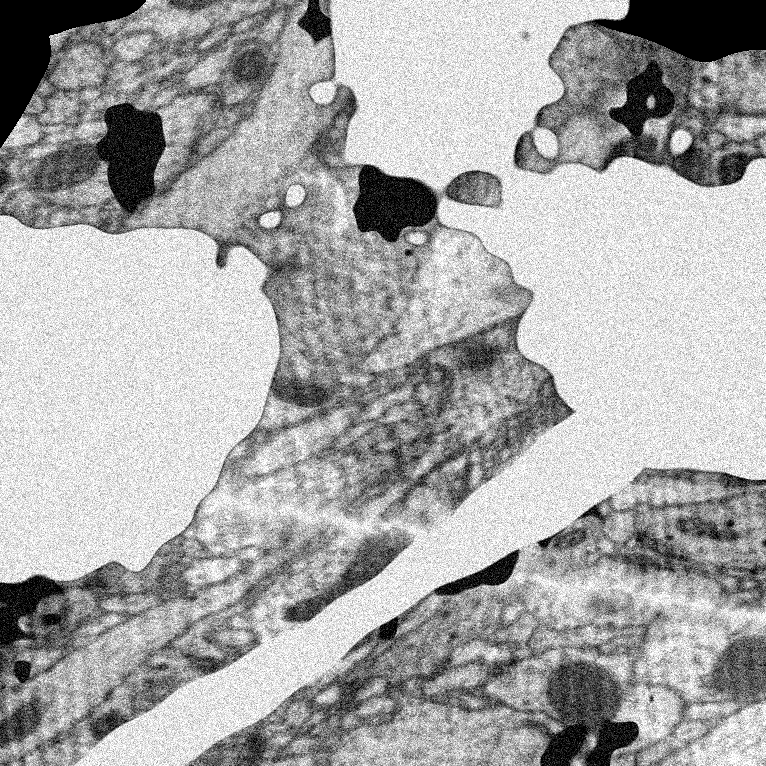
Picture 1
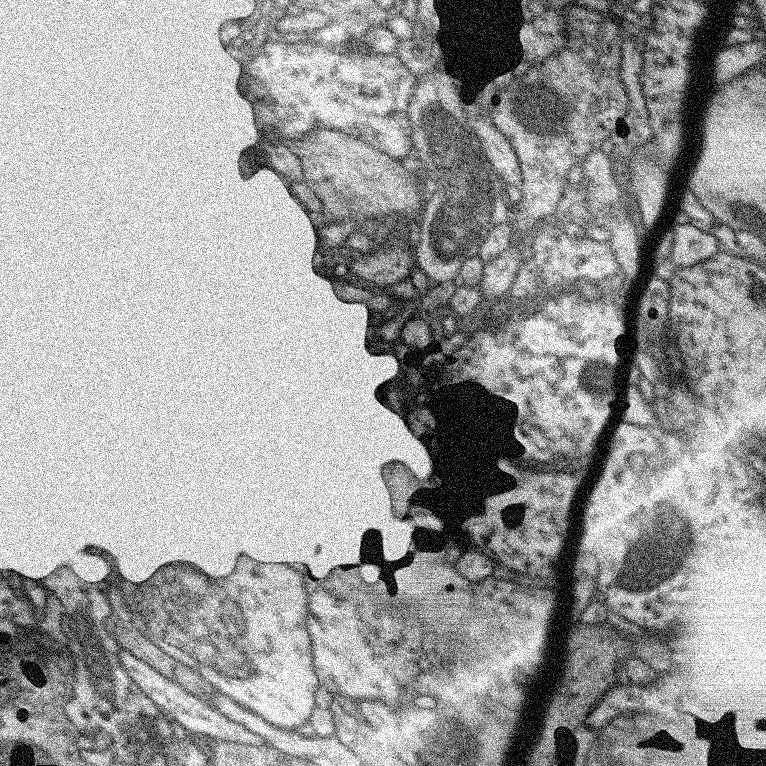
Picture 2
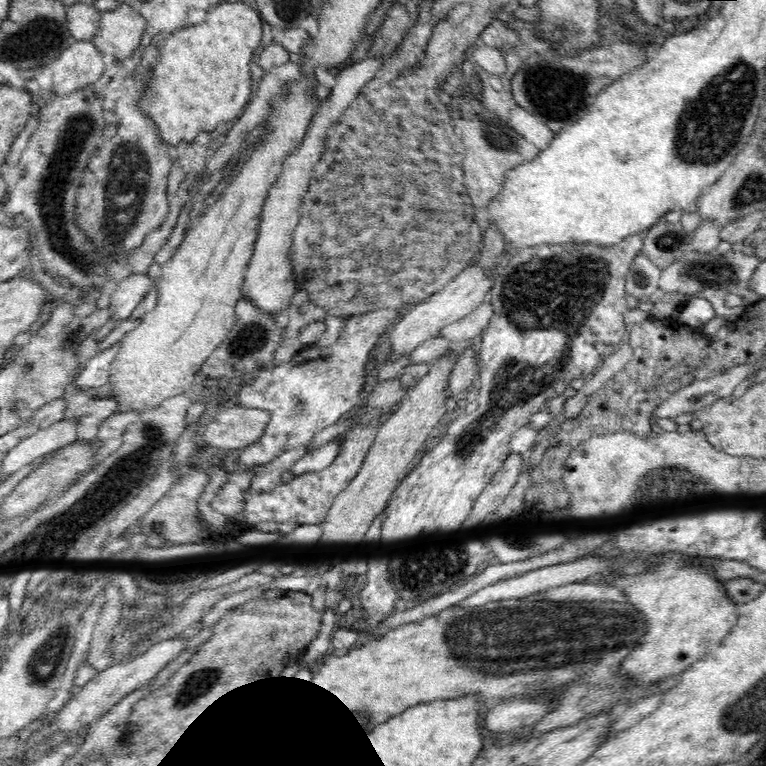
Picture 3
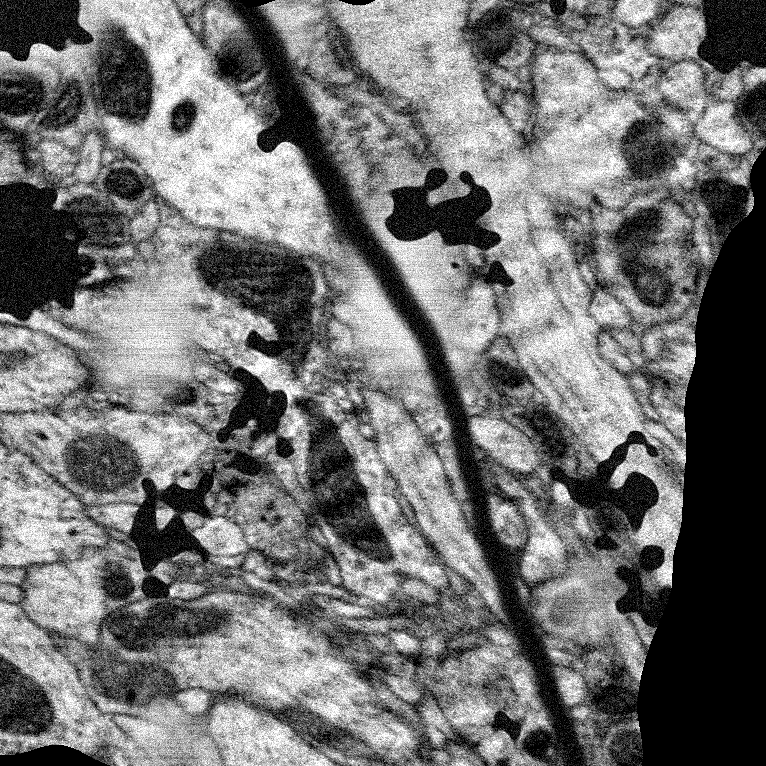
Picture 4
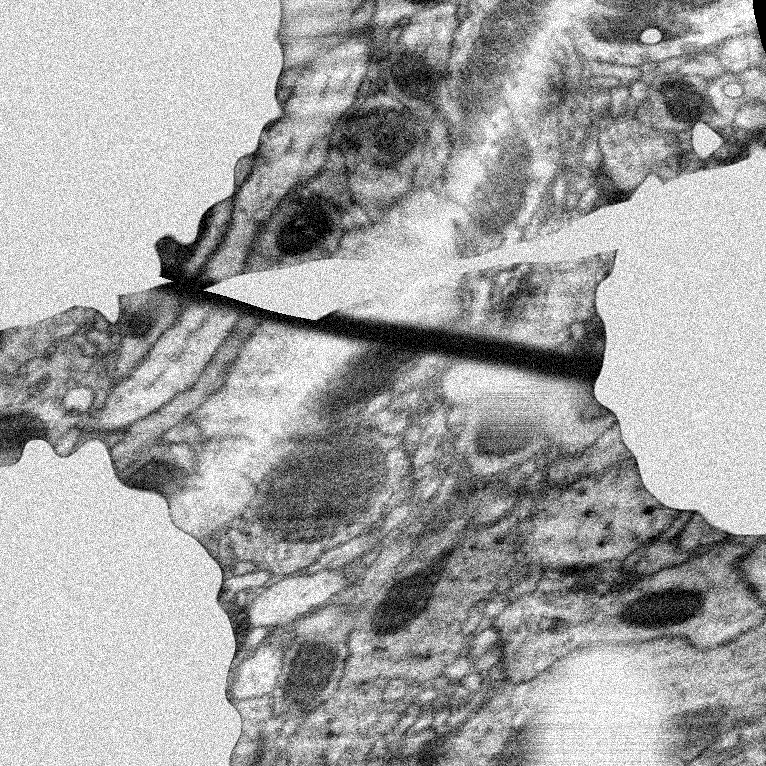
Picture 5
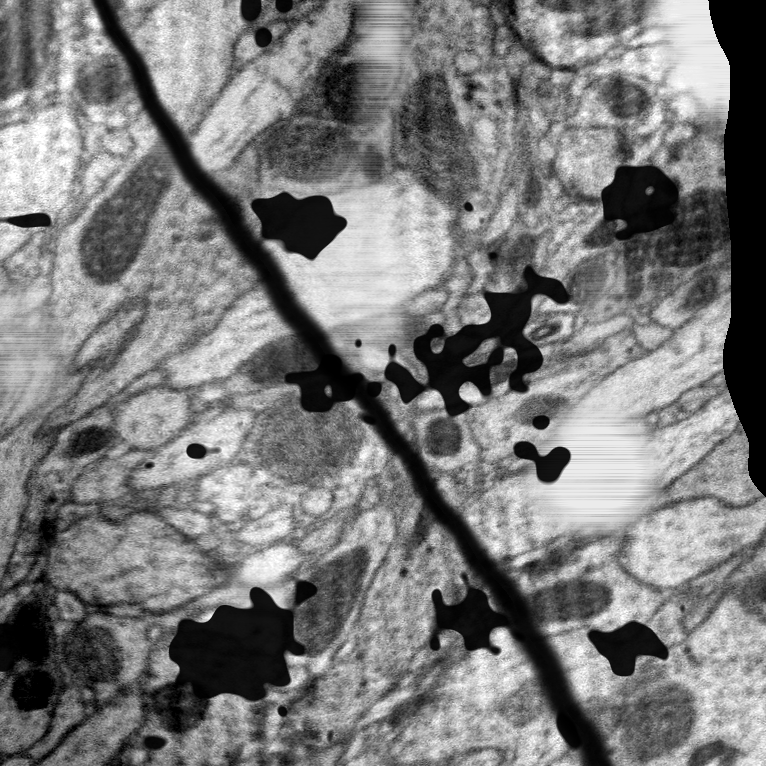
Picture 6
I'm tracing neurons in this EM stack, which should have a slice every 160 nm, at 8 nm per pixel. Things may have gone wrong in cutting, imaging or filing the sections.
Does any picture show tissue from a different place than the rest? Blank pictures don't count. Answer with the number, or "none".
2

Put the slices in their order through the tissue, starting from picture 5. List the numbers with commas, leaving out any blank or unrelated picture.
5, 6, 1, 4, 3

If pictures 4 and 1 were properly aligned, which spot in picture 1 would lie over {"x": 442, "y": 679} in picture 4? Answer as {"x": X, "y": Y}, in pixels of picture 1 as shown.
{"x": 262, "y": 751}

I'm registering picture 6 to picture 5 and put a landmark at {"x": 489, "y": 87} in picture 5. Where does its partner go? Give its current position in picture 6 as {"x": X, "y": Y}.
{"x": 420, "y": 114}

